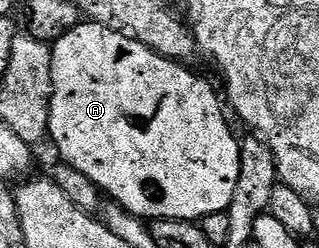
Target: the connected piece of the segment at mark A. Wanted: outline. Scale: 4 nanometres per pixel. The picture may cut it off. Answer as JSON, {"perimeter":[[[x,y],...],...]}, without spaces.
{"perimeter":[[[81,22],[74,30],[70,30],[70,34],[62,34],[62,38],[58,38],[56,43],[51,45],[52,50],[52,97],[50,98],[50,118],[48,119],[48,136],[50,137],[50,144],[56,147],[56,152],[60,155],[59,159],[63,163],[74,166],[74,170],[78,170],[82,174],[86,174],[86,178],[90,178],[90,182],[94,182],[97,188],[109,201],[115,202],[120,205],[121,208],[131,212],[133,216],[139,216],[145,221],[151,222],[153,220],[190,220],[193,222],[199,222],[204,217],[214,214],[215,212],[227,212],[230,202],[234,198],[234,186],[238,186],[238,162],[240,161],[240,140],[238,136],[232,133],[230,125],[224,121],[224,116],[220,113],[220,100],[216,97],[216,92],[203,80],[200,76],[195,76],[191,72],[191,67],[185,66],[181,61],[171,60],[166,58],[162,54],[158,54],[154,50],[150,50],[146,46],[142,46],[142,42],[134,42],[130,38],[126,38],[122,34],[118,34],[114,30],[110,30],[106,26],[101,24],[94,24],[91,22]]]}

